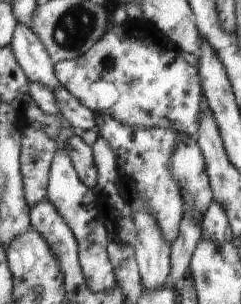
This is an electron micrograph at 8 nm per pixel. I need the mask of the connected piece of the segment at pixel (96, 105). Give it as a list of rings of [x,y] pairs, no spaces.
[[[136,21],[136,24],[121,26],[112,26],[105,31],[105,34],[97,41],[83,56],[79,56],[75,60],[60,60],[53,65],[55,76],[60,84],[62,84],[86,109],[91,109],[96,115],[107,113],[117,119],[121,124],[126,124],[131,128],[172,128],[178,134],[186,134],[190,137],[196,137],[199,128],[199,117],[201,116],[201,99],[203,96],[203,89],[201,86],[201,79],[199,71],[194,66],[186,62],[182,55],[180,55],[180,47],[172,40],[168,39],[159,31],[158,28],[148,25],[144,21]]]

